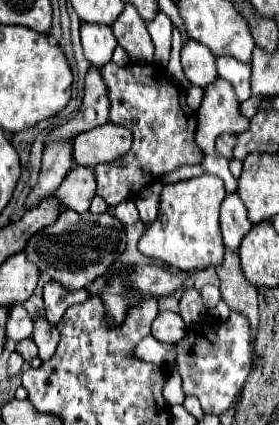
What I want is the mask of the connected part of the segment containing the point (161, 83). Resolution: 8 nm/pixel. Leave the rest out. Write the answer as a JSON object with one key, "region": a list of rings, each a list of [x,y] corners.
{"region":[[[108,62],[102,68],[102,76],[110,90],[110,122],[122,124],[134,132],[134,160],[120,158],[120,168],[106,168],[106,164],[98,164],[94,168],[96,178],[98,178],[96,194],[102,196],[108,206],[118,206],[122,200],[132,198],[138,190],[160,180],[162,174],[172,172],[180,164],[200,164],[200,160],[204,158],[204,152],[198,148],[196,138],[194,138],[198,116],[194,110],[188,108],[186,92],[170,82],[164,68],[156,64],[132,64],[132,66],[120,68],[114,62]]]}

